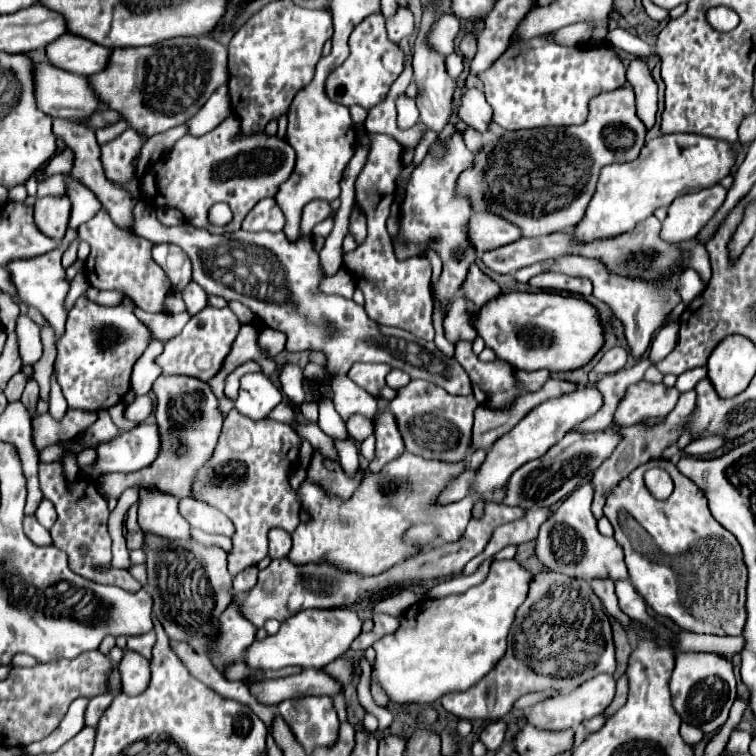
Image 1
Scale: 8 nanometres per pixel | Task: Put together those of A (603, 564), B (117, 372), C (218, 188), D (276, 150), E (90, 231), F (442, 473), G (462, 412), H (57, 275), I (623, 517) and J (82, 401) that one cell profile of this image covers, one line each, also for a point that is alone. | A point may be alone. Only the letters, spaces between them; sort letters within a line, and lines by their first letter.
A
B J
C D
E
F
G
H
I

